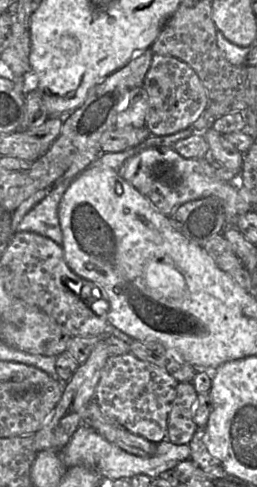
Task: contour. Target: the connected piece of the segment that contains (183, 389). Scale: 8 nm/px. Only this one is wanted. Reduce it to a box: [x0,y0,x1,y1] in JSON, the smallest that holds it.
[167,382,198,445]

